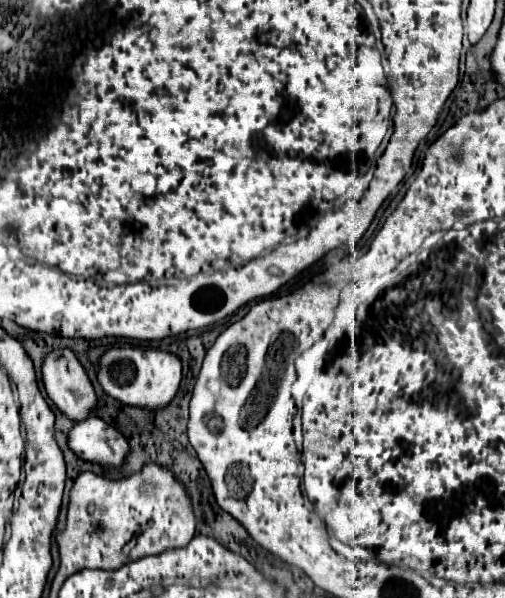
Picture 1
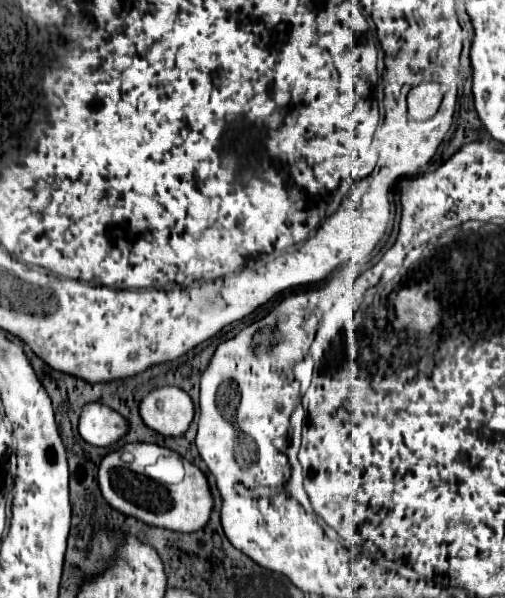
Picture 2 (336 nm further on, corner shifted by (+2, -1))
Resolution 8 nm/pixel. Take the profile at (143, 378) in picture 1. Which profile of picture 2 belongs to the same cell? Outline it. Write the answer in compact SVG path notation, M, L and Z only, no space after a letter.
M160 387L144 397L140 415L156 433L164 437L182 437L194 419L194 405L182 389Z

